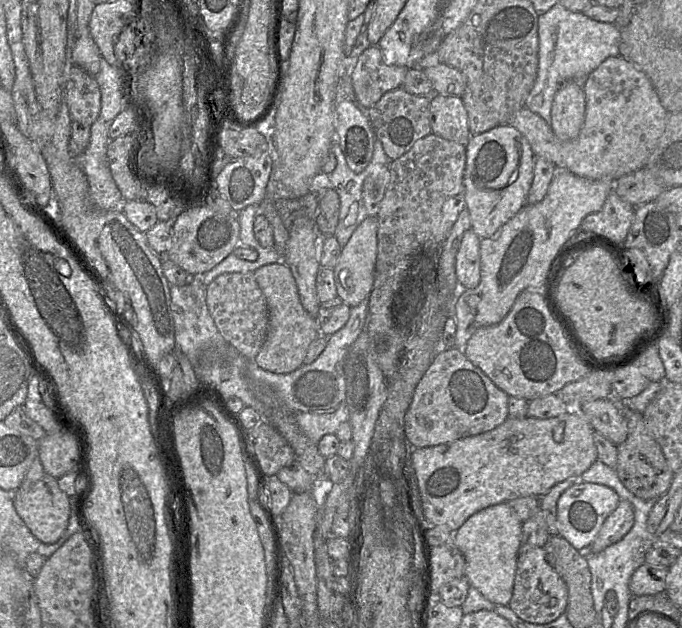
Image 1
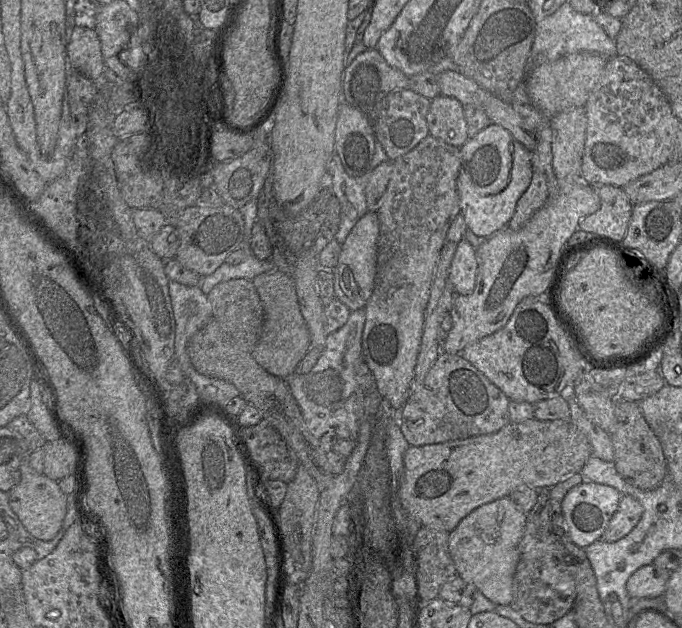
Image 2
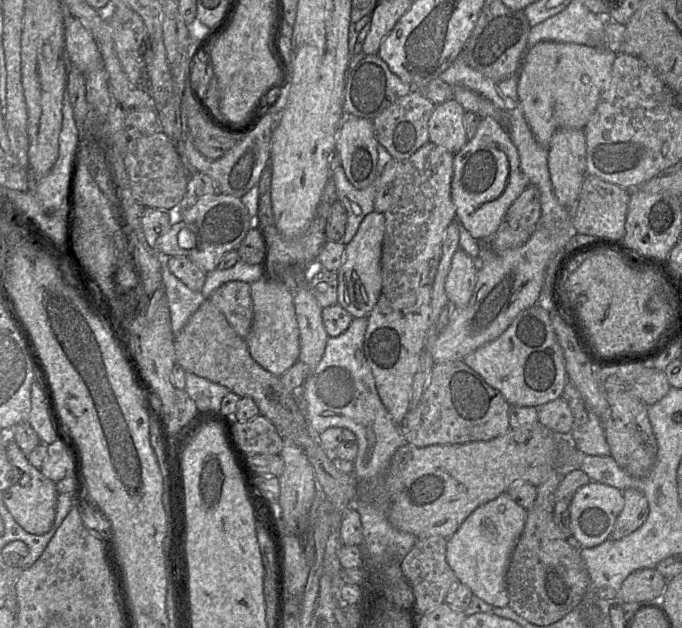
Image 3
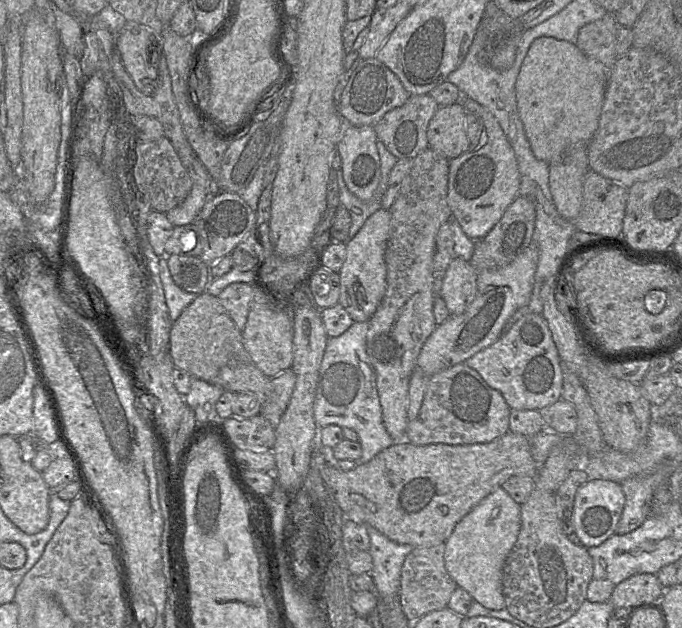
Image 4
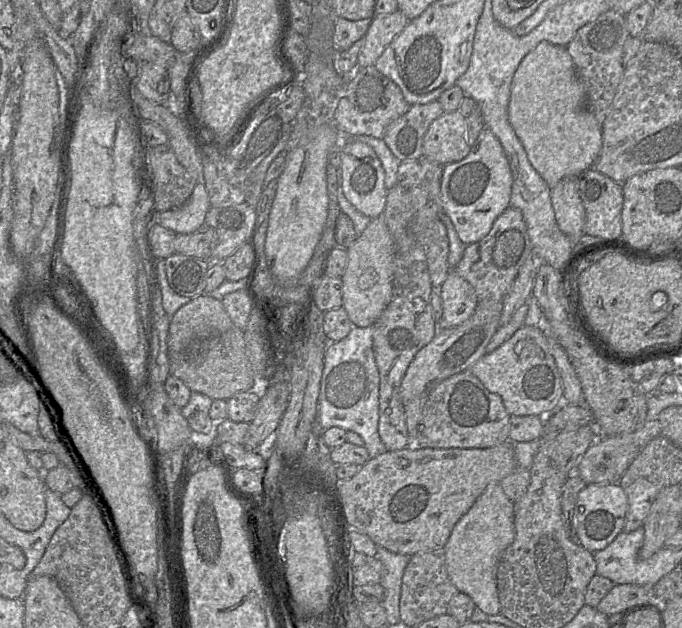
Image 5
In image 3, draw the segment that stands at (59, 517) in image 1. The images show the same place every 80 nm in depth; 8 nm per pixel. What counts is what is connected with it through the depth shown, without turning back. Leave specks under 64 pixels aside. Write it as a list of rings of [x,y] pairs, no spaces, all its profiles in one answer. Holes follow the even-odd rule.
[[[10,440],[6,447],[6,456],[11,465],[20,470],[20,480],[3,491],[4,504],[14,520],[28,533],[43,535],[47,533],[55,519],[58,492],[56,484],[46,478],[40,470],[33,467],[18,445]]]

